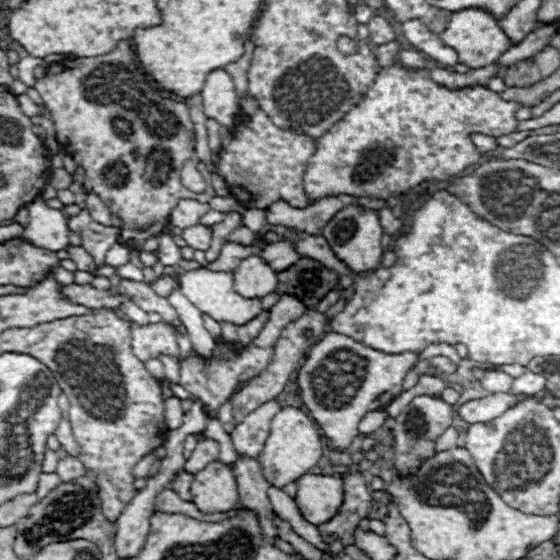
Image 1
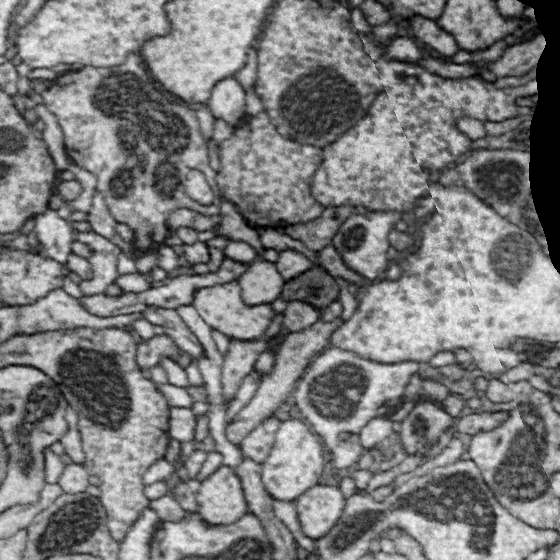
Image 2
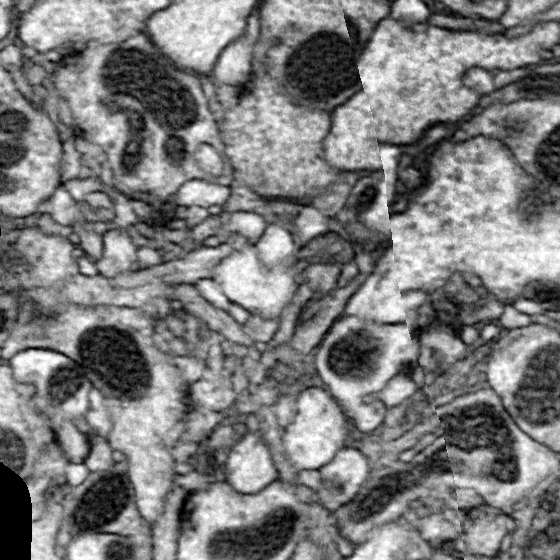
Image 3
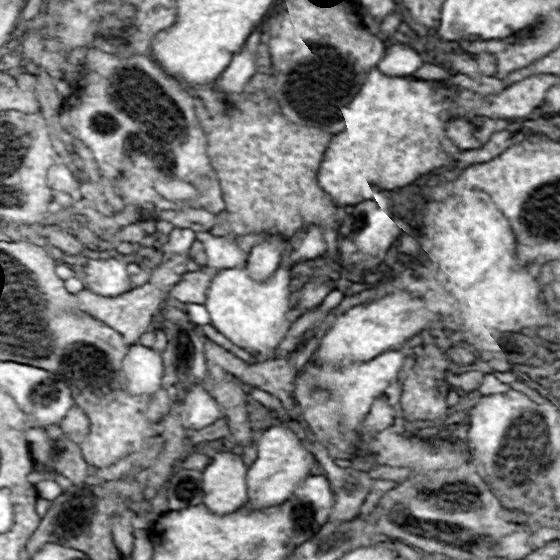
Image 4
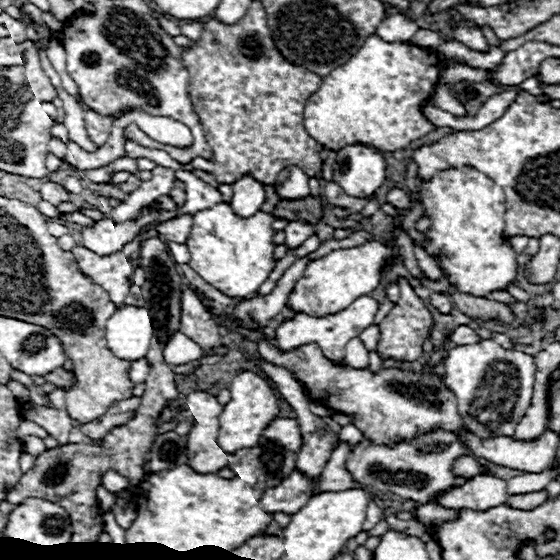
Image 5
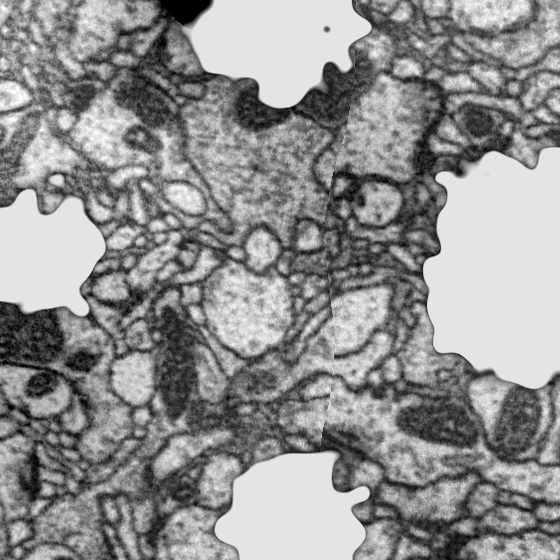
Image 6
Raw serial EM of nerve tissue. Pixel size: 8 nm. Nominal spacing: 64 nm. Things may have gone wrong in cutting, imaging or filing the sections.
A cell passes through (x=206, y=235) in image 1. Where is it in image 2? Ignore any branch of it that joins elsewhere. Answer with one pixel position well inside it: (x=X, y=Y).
(x=199, y=253)

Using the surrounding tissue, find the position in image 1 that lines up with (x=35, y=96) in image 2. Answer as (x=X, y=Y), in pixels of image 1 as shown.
(x=29, y=84)

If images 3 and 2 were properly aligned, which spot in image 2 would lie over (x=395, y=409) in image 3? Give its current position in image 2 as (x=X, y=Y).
(x=371, y=447)

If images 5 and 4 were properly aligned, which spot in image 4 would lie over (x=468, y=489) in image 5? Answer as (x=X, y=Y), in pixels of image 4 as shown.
(x=499, y=538)

